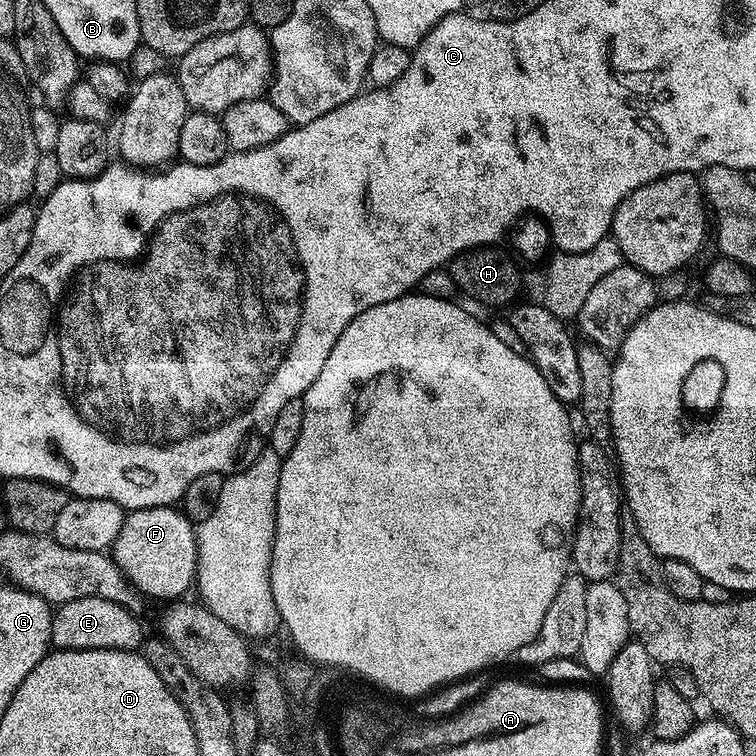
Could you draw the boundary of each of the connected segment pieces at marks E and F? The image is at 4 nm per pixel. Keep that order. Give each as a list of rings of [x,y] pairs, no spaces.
[[[74,599],[59,605],[52,615],[51,645],[58,650],[116,648],[137,651],[144,642],[142,628],[132,612],[108,599]]]
[[[172,506],[129,511],[114,543],[114,561],[137,593],[145,592],[163,602],[175,601],[193,587],[196,578],[194,524],[183,511]]]

